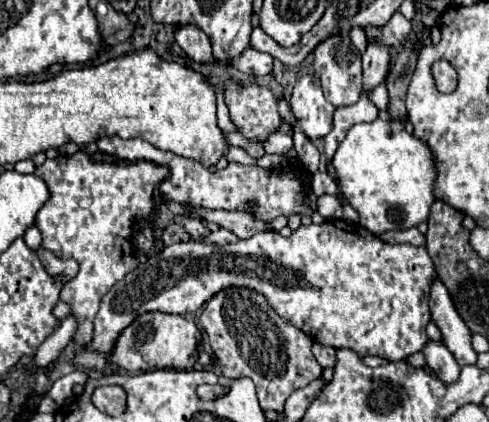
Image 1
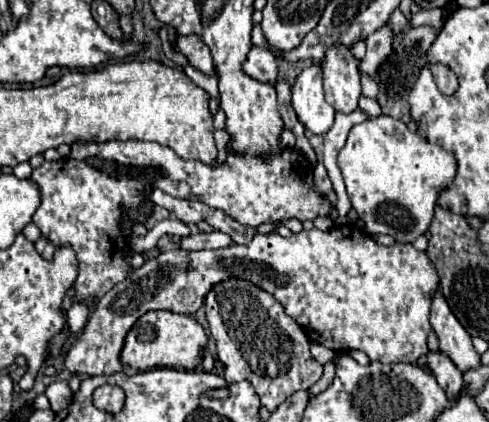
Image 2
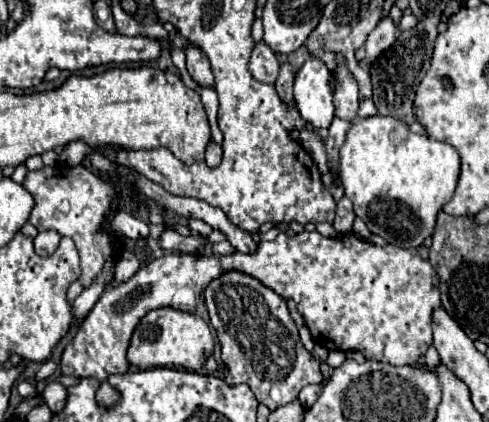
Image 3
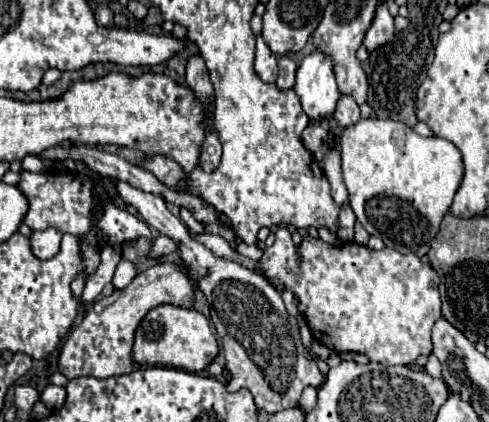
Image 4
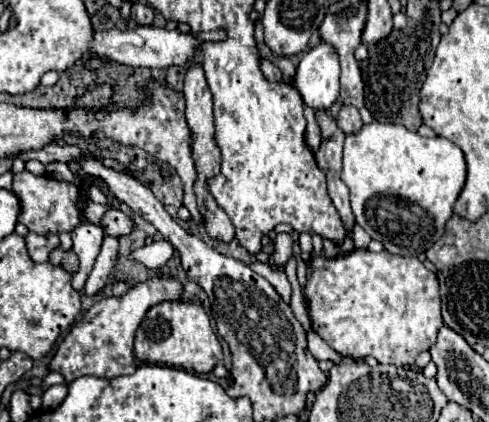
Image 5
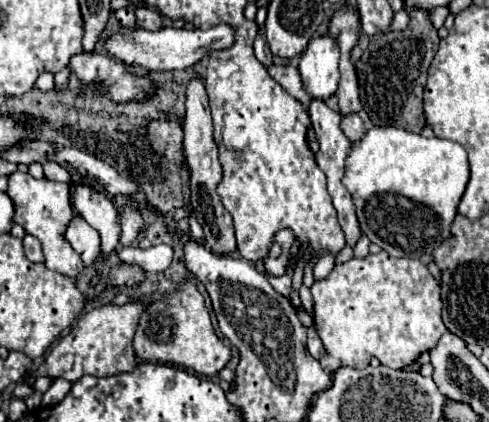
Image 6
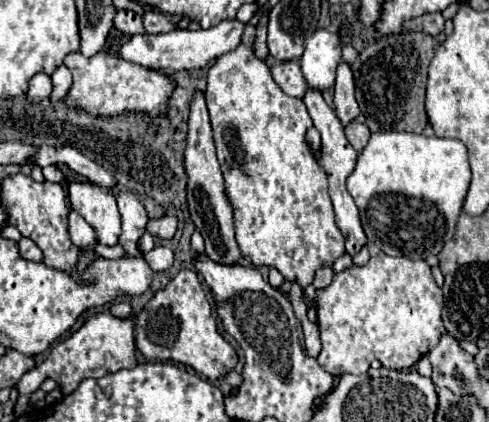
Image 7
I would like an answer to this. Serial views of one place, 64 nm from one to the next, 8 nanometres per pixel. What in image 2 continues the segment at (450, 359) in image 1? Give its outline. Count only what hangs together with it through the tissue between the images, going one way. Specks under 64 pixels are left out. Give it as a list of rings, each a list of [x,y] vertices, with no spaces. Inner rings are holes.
[[[428,352],[428,366],[432,370],[432,374],[436,376],[438,384],[442,386],[442,390],[448,396],[456,396],[456,394],[464,394],[464,380],[462,380],[462,372],[456,368],[456,364],[452,364],[452,360],[448,360],[448,356],[444,356],[444,352]]]

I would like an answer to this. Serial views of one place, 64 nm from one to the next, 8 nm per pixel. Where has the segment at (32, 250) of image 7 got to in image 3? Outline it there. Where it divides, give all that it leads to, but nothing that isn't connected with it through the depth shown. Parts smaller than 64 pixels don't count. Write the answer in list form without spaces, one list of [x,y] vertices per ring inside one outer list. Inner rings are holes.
[[[40,232],[34,238],[36,254],[38,256],[50,256],[58,248],[58,242],[60,242],[60,236],[56,232]]]

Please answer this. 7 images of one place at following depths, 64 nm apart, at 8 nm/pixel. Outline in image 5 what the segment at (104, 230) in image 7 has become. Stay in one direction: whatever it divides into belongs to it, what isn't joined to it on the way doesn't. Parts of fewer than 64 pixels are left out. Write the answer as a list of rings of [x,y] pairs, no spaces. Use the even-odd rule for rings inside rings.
[[[86,200],[86,204],[84,204],[84,216],[86,216],[86,220],[92,222],[92,224],[96,224],[96,226],[100,226],[100,220],[106,214],[106,210],[108,210],[108,206],[96,204],[92,200]],[[106,236],[102,250],[96,258],[96,264],[94,264],[94,268],[86,280],[86,286],[84,286],[86,296],[96,296],[106,286],[108,276],[112,274],[112,268],[116,264],[116,258],[118,258],[118,240]]]

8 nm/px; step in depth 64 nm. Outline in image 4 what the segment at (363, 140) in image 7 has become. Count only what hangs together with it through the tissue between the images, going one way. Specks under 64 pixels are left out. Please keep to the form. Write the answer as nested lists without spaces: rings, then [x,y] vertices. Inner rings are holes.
[[[348,94],[340,96],[340,100],[336,104],[334,120],[344,128],[348,128],[348,126],[352,126],[352,124],[356,124],[360,120],[360,110],[358,110],[356,100],[352,100],[352,96],[348,96]]]

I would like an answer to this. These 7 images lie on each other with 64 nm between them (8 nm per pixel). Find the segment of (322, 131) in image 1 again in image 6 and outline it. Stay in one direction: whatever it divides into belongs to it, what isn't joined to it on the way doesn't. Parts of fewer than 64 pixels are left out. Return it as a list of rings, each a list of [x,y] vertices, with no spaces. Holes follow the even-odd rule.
[[[330,36],[314,38],[308,44],[298,64],[298,70],[302,76],[304,90],[310,98],[326,102],[336,92],[340,80],[338,60],[340,60],[340,50]]]

